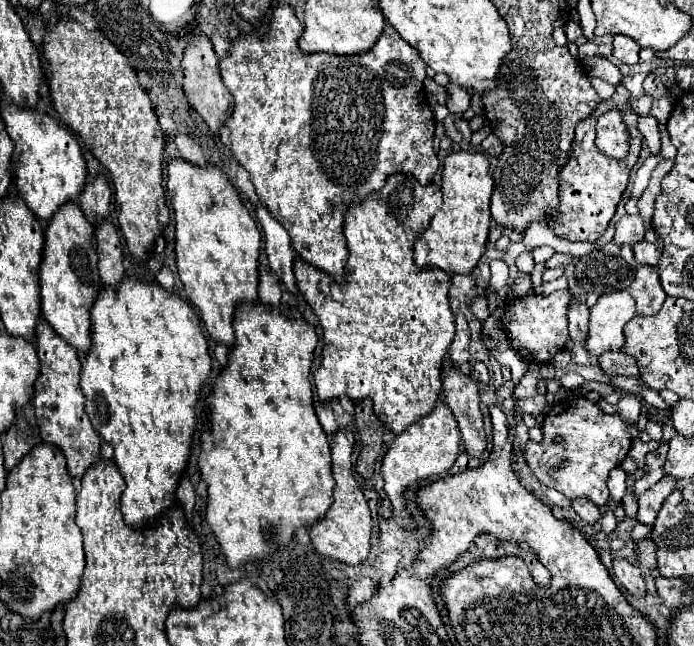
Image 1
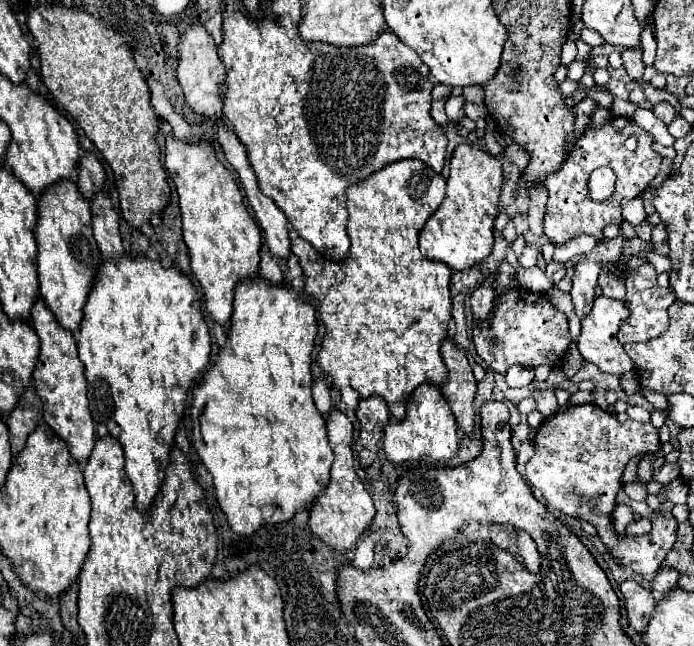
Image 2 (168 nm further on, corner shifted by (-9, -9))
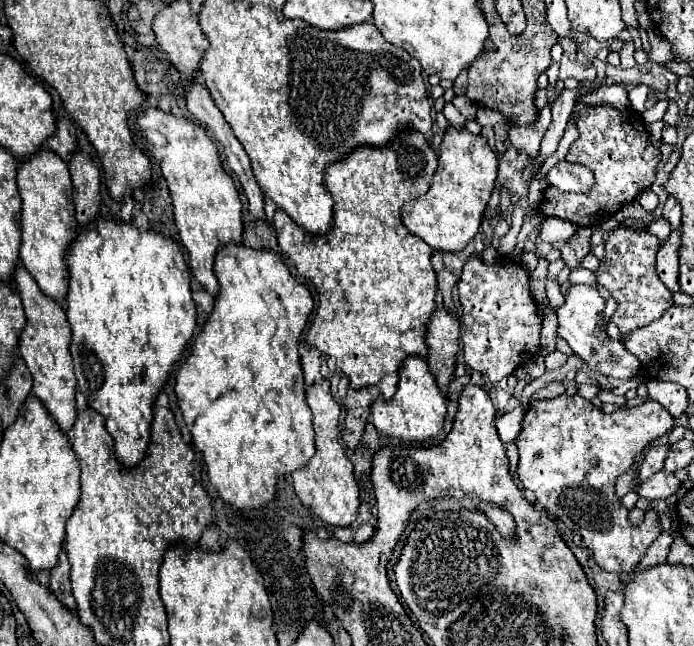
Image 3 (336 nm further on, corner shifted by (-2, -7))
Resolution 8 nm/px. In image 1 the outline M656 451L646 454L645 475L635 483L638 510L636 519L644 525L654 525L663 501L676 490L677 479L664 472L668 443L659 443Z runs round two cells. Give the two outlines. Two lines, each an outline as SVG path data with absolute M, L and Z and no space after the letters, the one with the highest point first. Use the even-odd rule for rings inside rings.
M662 441L659 443L659 447L656 451L652 451L646 454L646 463L644 463L645 475L641 479L638 479L635 483L635 494L636 497L639 497L642 492L650 489L655 483L662 480L664 475L667 475L664 472L664 462L668 453L668 443Z
M664 475L661 481L642 492L637 497L638 510L635 518L644 525L653 526L663 501L676 490L676 482L675 477Z

